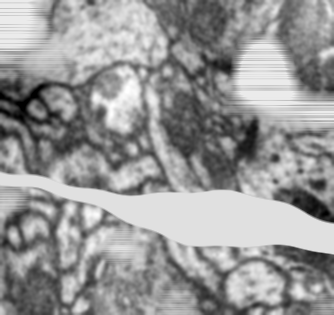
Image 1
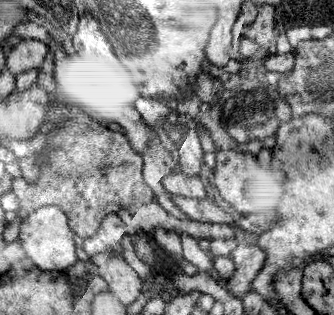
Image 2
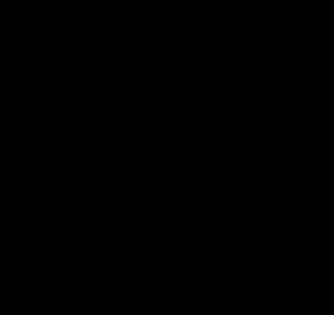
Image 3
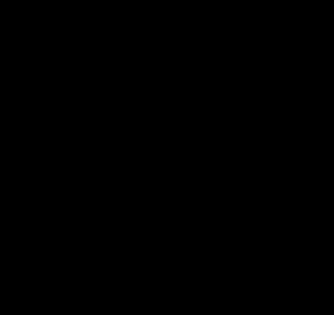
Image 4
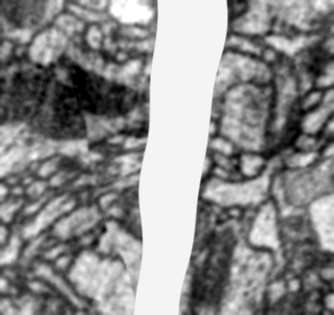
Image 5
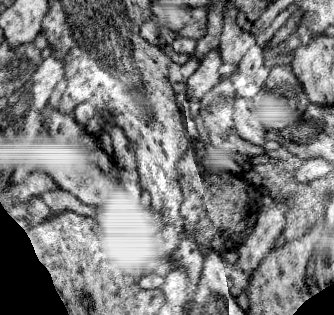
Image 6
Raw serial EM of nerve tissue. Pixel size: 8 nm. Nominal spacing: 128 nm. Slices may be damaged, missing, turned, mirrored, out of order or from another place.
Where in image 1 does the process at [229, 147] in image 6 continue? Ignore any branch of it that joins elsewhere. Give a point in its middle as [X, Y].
[116, 92]

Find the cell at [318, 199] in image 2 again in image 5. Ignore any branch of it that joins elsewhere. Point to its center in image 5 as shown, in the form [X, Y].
[127, 305]

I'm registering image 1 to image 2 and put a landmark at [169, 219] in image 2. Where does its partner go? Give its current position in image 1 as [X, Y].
[71, 208]

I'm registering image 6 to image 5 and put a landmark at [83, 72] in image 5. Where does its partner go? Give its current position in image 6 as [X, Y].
[110, 74]

